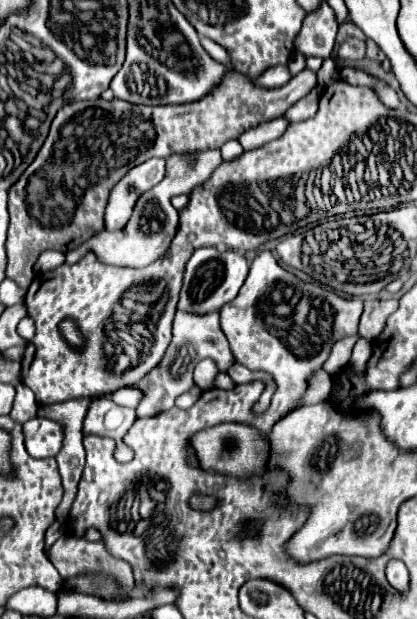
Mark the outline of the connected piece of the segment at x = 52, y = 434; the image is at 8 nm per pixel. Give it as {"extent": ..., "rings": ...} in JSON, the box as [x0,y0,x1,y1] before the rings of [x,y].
{"extent":[23,418,65,458],"rings":[[[33,418],[23,424],[25,448],[33,458],[55,458],[63,446],[65,428],[47,418]]]}

